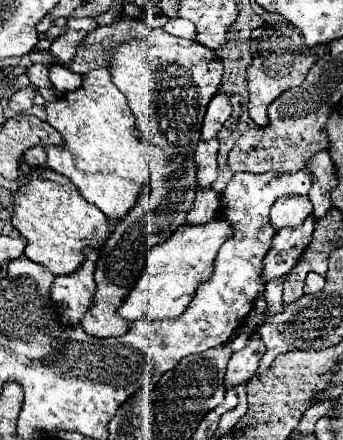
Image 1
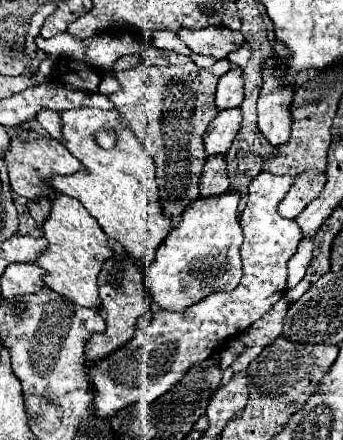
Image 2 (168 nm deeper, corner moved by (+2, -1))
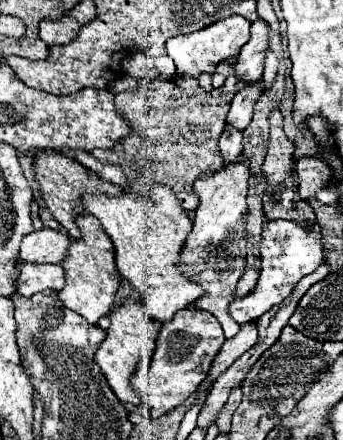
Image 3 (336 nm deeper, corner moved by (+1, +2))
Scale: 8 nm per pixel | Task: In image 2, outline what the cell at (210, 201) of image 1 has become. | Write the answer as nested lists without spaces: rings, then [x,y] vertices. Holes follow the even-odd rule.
[[[225,155],[207,159],[201,181],[199,181],[199,189],[201,189],[201,199],[217,197],[229,189],[229,179],[225,171]]]

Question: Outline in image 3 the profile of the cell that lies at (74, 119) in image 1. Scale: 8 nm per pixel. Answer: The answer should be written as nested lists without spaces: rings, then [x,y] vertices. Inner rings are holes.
[[[146,172],[132,180],[130,186],[132,192],[124,192],[124,196],[120,198],[108,198],[102,194],[86,196],[84,206],[88,214],[96,216],[102,222],[106,234],[112,238],[116,248],[118,272],[140,294],[148,316],[156,322],[166,324],[178,310],[192,308],[194,302],[198,302],[198,296],[202,296],[202,288],[196,282],[190,282],[190,278],[186,278],[178,268],[182,246],[186,244],[186,238],[192,230],[192,222],[170,188],[162,184],[154,184],[152,188],[148,188]],[[140,192],[150,192],[156,204],[146,206]]]

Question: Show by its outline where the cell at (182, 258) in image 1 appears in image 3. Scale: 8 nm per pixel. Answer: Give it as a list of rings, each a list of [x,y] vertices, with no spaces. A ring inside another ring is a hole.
[[[240,158],[238,162],[224,164],[224,168],[204,174],[194,182],[194,190],[200,198],[200,206],[196,208],[194,228],[186,240],[182,252],[182,272],[198,282],[206,294],[196,302],[196,308],[212,312],[216,320],[222,324],[226,338],[234,338],[240,326],[228,314],[228,302],[234,298],[236,284],[246,270],[246,190],[250,176],[250,160]]]

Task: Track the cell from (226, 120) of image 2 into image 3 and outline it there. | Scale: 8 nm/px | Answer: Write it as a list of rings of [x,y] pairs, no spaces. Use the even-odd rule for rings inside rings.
[[[260,80],[260,82],[252,82],[250,86],[244,86],[236,92],[232,106],[230,106],[230,112],[228,112],[228,124],[230,126],[244,130],[250,124],[254,104],[262,96],[262,90],[264,90],[264,86],[262,86],[262,80]]]

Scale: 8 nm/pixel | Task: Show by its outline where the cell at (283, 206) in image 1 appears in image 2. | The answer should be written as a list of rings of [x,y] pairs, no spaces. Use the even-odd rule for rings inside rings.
[[[309,171],[301,173],[293,183],[293,187],[289,189],[289,193],[279,203],[279,215],[285,219],[295,219],[307,207],[307,203],[319,197],[323,185],[325,185],[325,173],[309,173]]]

